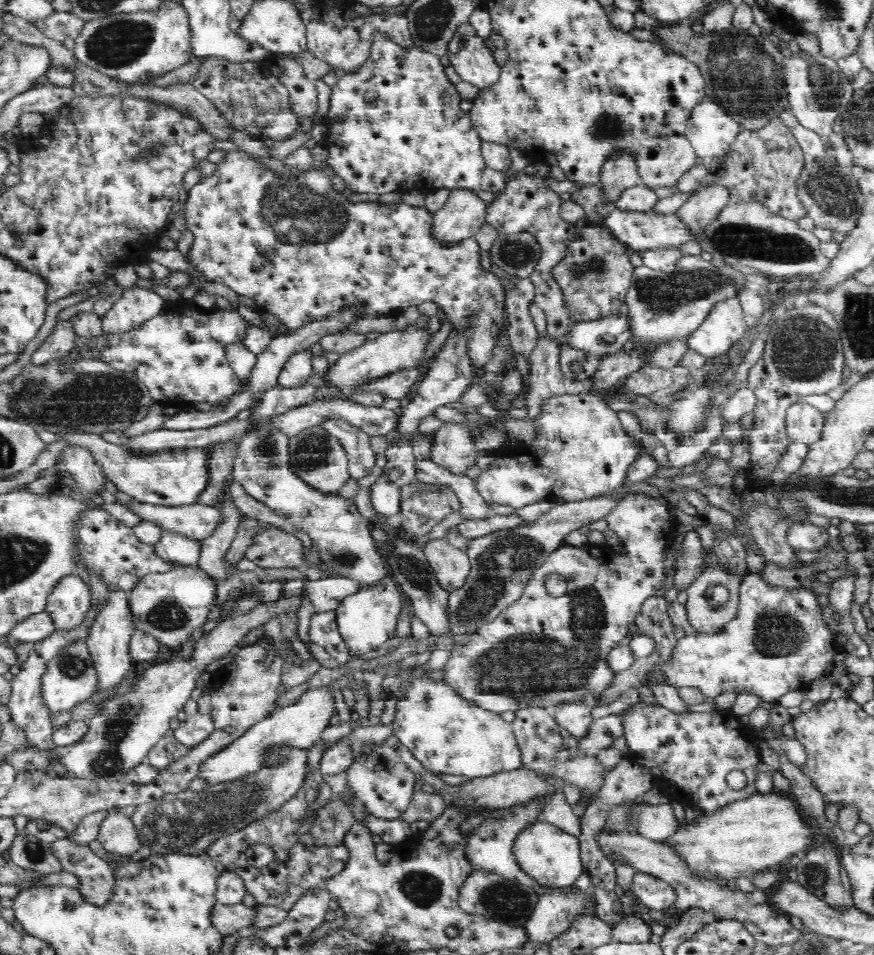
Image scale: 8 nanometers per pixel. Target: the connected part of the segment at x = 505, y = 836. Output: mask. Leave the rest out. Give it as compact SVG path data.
M544 801L532 802L530 805L516 805L513 808L513 816L502 821L493 821L492 823L478 824L475 827L472 834L469 836L469 852L468 859L472 861L472 867L474 870L488 870L490 872L499 874L500 876L516 881L517 883L528 886L532 890L536 891L539 895L546 894L546 892L556 892L556 890L563 889L563 892L570 892L570 890L576 889L572 887L550 887L548 885L541 885L536 882L534 877L526 874L522 867L518 865L515 855L513 854L513 847L518 837L524 829L529 825L536 822L538 815L542 812Z

